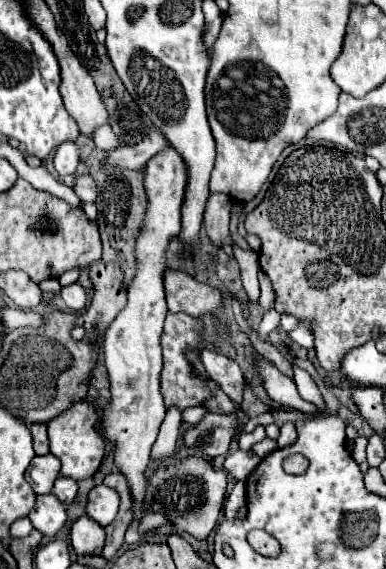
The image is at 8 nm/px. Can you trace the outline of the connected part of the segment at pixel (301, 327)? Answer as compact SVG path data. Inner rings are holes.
M298 324L298 328L296 330L292 330L290 334L288 334L288 338L292 340L292 342L296 342L296 344L300 344L302 348L306 348L306 350L312 350L314 348L314 336L310 336L310 332L308 332L308 326L306 324Z

